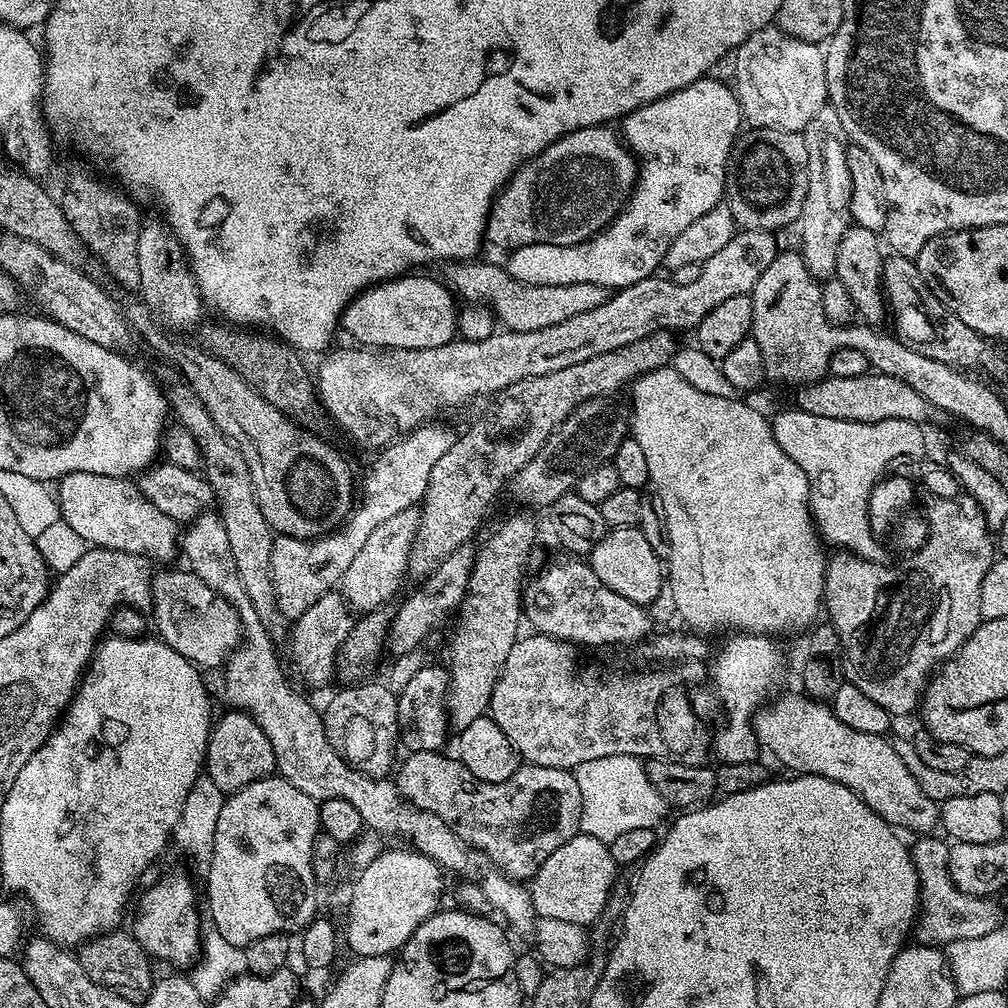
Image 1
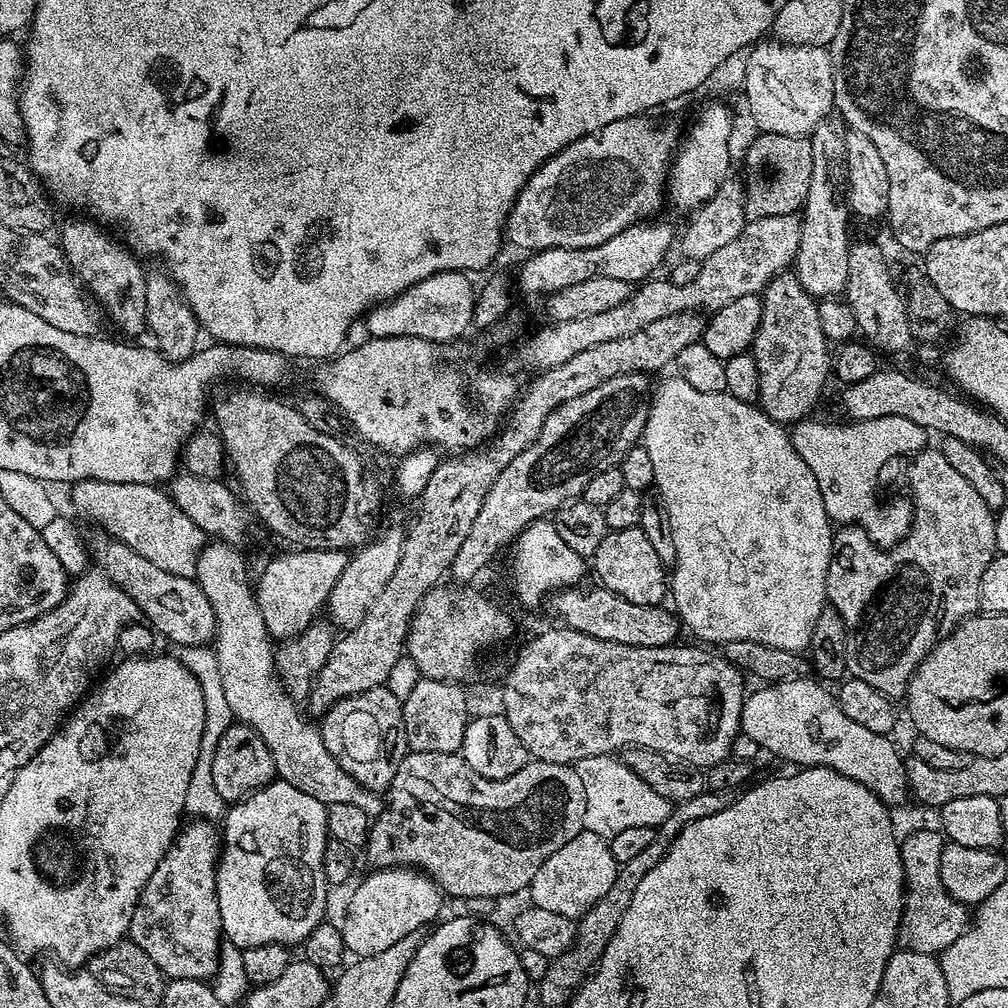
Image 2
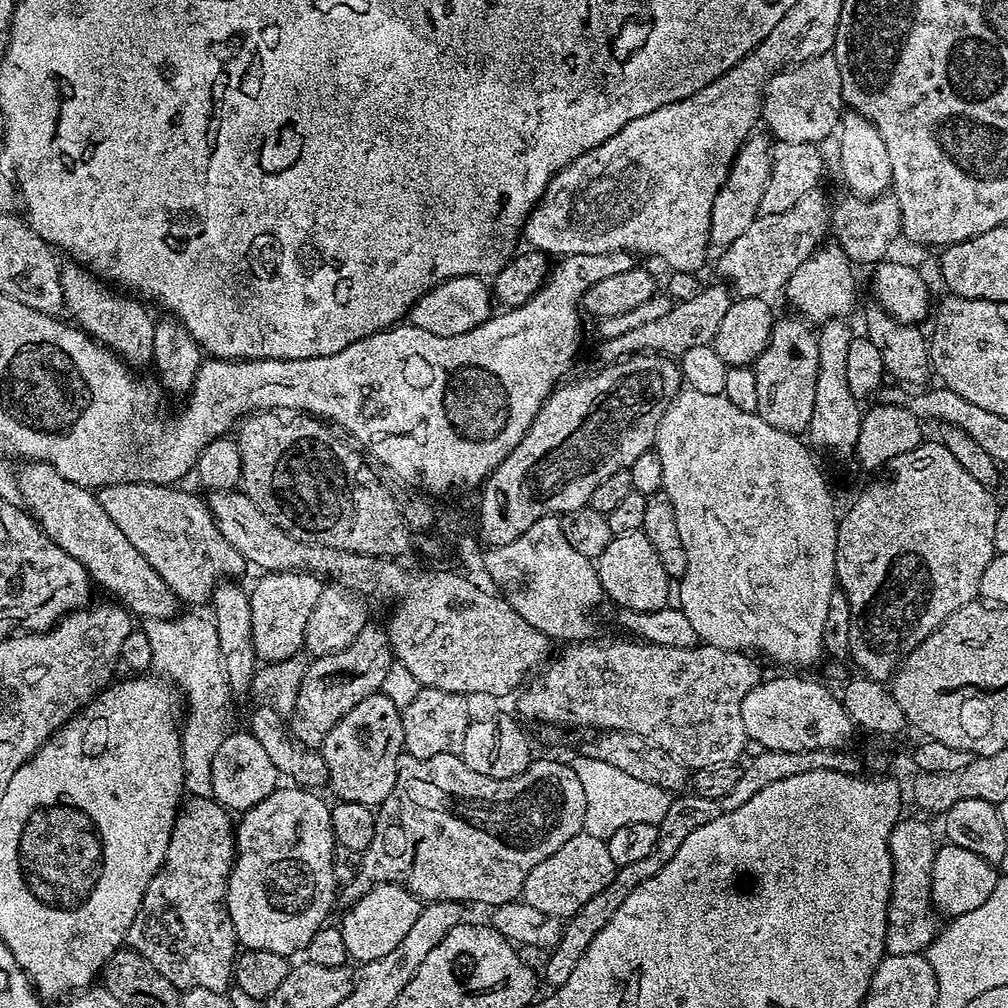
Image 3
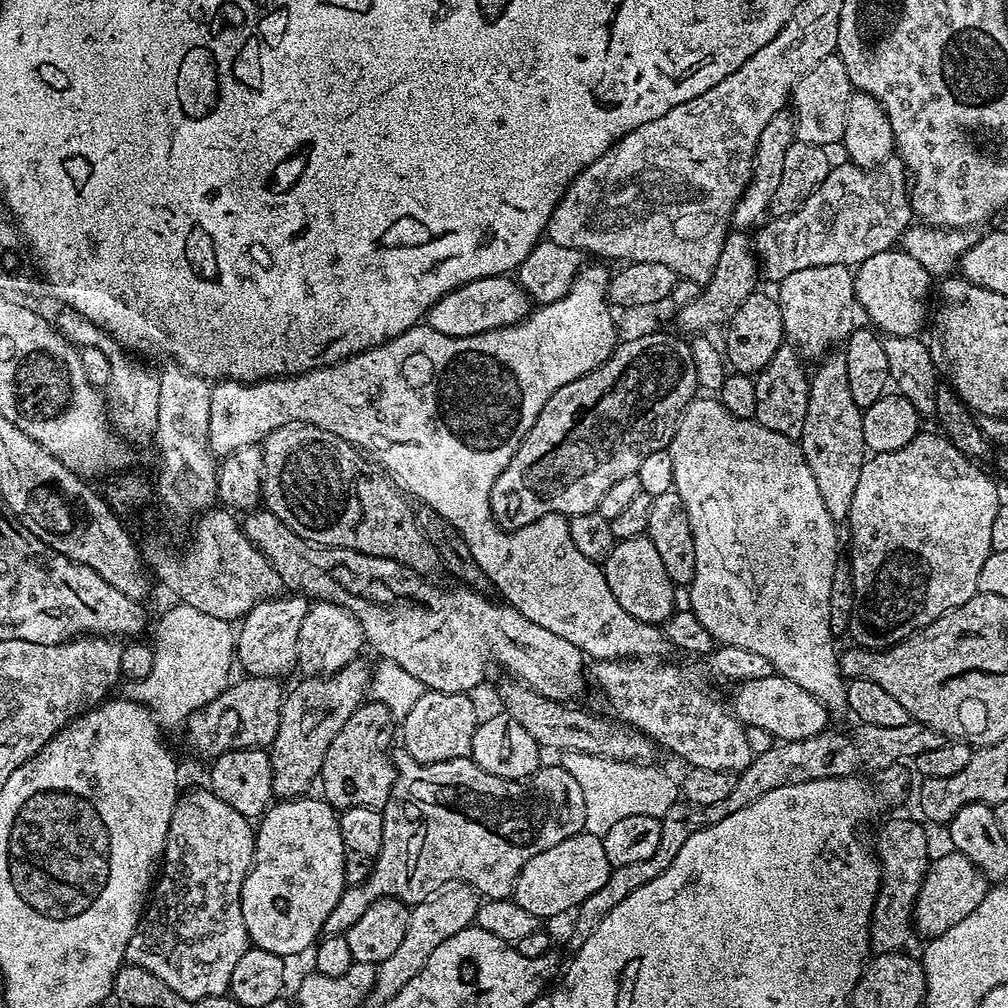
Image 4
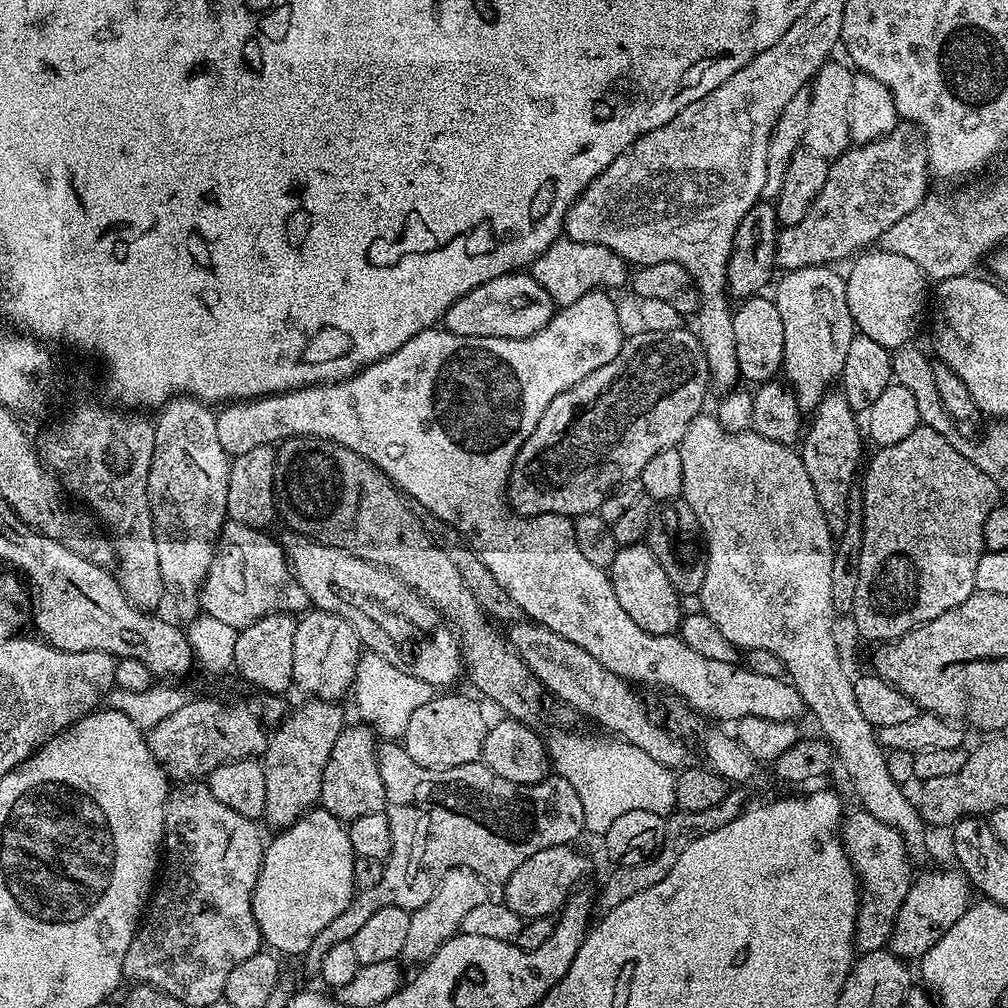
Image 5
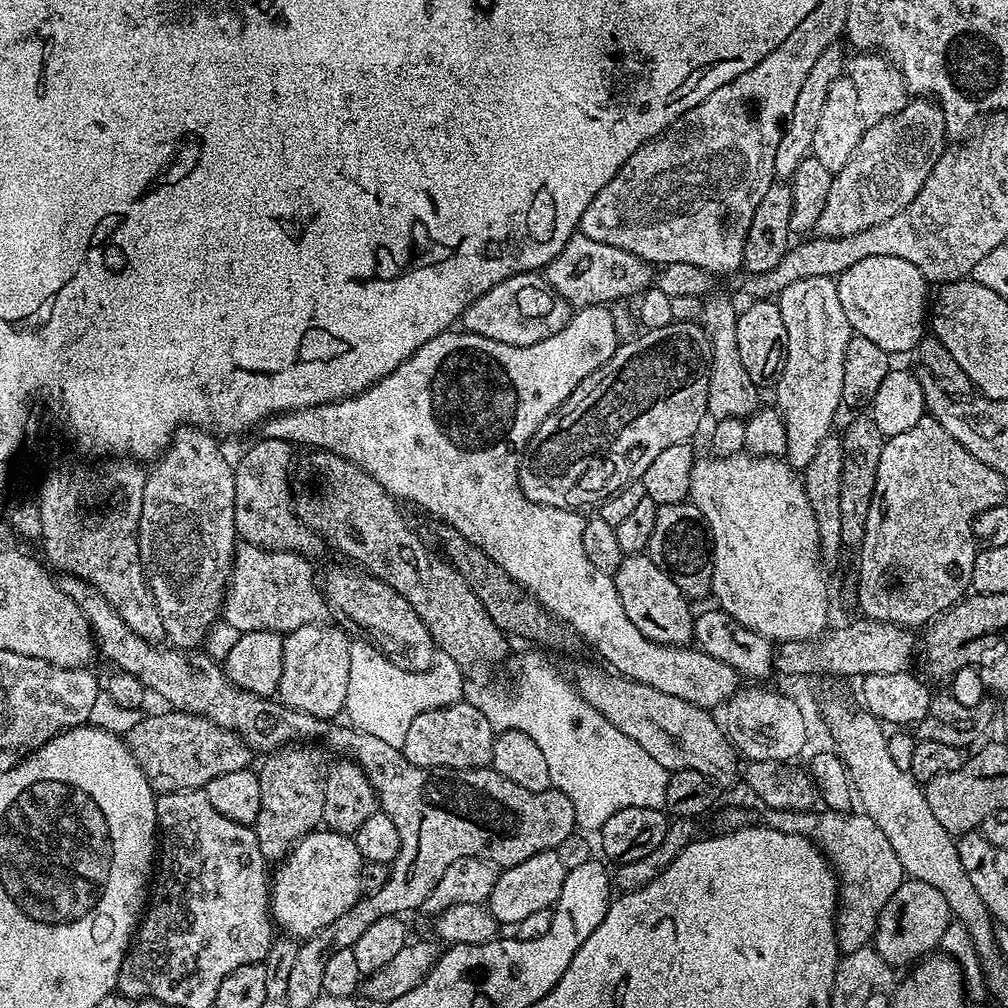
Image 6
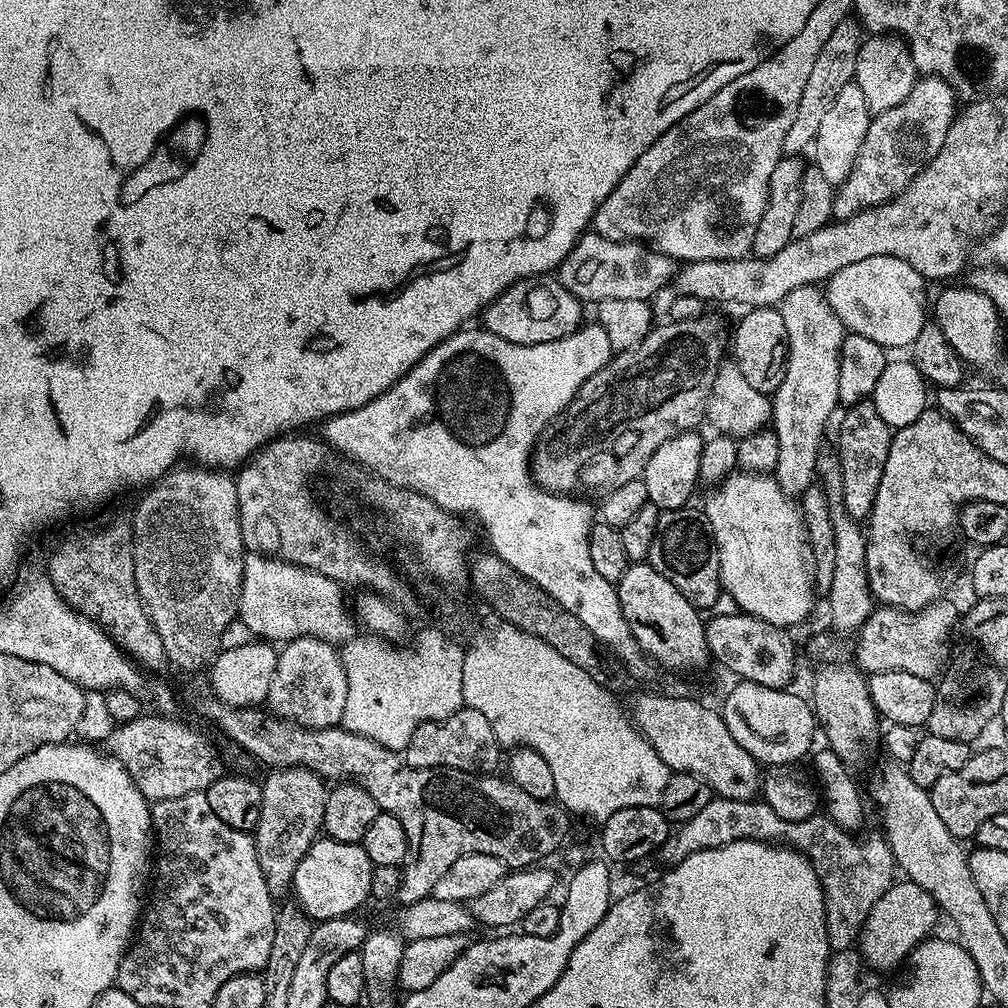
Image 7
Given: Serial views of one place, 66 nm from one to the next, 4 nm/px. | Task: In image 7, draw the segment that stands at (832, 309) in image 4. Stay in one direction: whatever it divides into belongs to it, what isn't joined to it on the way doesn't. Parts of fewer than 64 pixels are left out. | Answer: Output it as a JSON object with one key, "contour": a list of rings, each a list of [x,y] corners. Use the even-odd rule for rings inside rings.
{"contour":[[[814,284],[790,290],[778,307],[782,322],[786,322],[788,361],[782,386],[778,386],[771,397],[770,428],[776,433],[780,447],[774,479],[787,496],[799,498],[817,479],[818,459],[822,454],[820,438],[832,411],[840,404],[838,366],[846,329],[838,314],[833,312],[825,293]]]}

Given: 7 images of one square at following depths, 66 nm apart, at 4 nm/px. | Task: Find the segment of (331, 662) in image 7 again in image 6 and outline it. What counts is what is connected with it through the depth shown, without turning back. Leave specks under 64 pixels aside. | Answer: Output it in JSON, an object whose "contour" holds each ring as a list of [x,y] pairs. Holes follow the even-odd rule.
{"contour":[[[329,622],[298,626],[298,630],[284,636],[282,678],[279,699],[290,708],[297,708],[331,721],[345,711],[350,682],[350,646],[352,640],[340,628]]]}

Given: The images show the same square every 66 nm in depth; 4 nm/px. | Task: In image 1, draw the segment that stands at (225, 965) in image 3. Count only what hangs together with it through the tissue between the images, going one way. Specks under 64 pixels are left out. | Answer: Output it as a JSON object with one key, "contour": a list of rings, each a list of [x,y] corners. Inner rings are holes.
{"contour":[[[164,876],[153,888],[148,888],[144,892],[144,897],[140,900],[140,905],[136,908],[136,921],[130,925],[130,931],[136,937],[137,942],[143,946],[153,961],[165,960],[168,964],[173,964],[173,969],[184,970],[196,964],[201,956],[201,919],[202,912],[196,909],[196,894],[186,884],[182,876]]]}

